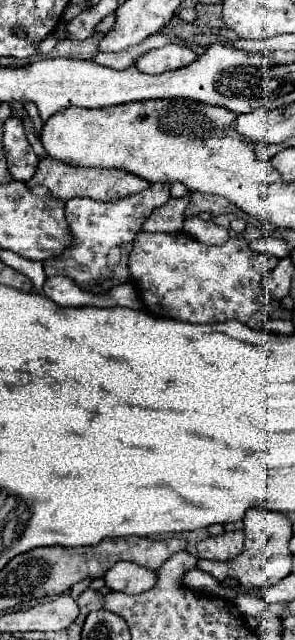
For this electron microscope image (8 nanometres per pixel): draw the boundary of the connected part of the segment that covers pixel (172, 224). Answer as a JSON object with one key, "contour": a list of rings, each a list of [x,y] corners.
{"contour":[[[191,197],[171,199],[167,205],[153,209],[153,213],[145,219],[143,229],[151,233],[179,233],[183,229],[183,211],[187,209]]]}

